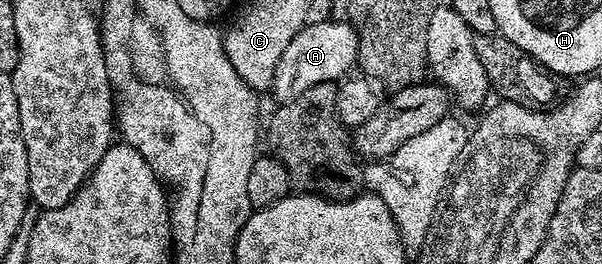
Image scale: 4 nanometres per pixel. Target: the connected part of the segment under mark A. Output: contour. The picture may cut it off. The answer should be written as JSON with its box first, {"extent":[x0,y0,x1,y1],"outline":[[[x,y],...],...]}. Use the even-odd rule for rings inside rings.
{"extent":[270,19,359,102],"outline":[[[343,19],[306,24],[301,31],[297,31],[297,35],[293,35],[293,43],[289,43],[289,47],[285,47],[284,53],[281,54],[270,92],[275,93],[276,102],[288,101],[301,95],[301,91],[309,91],[313,83],[338,82],[346,78],[358,59],[359,36],[355,33],[354,25]]]}

